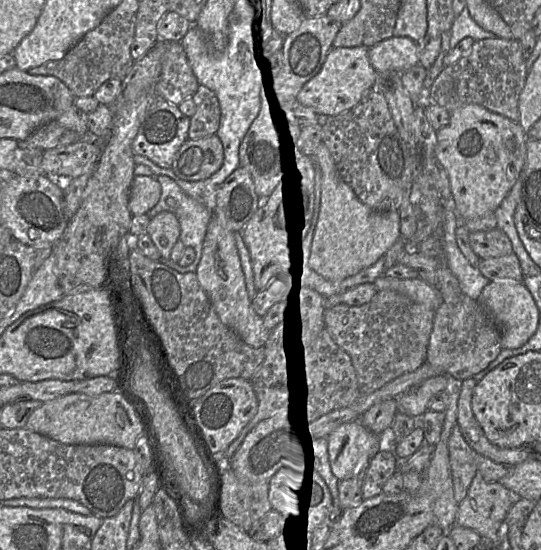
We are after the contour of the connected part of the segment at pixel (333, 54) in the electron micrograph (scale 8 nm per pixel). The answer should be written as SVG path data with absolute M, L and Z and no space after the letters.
M334 47L328 54L321 71L303 87L300 93L300 100L305 104L314 107L317 112L324 117L341 114L355 107L372 89L377 73L378 72L374 69L369 60L369 47Z

